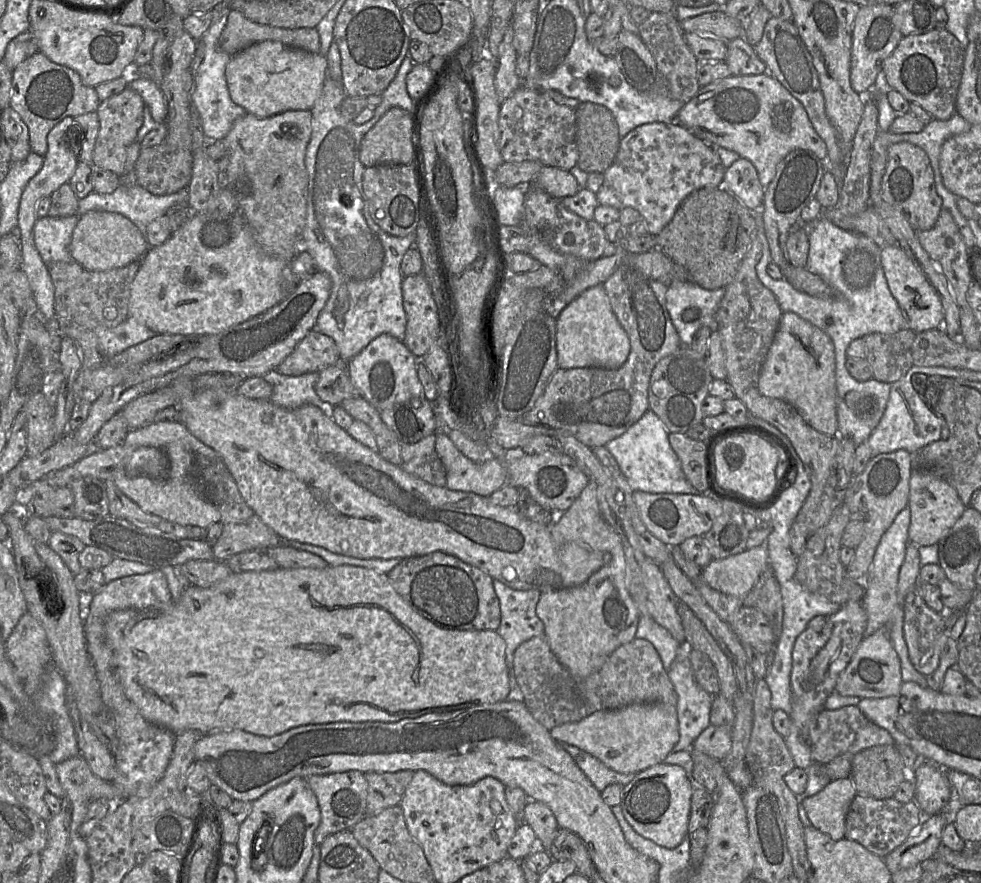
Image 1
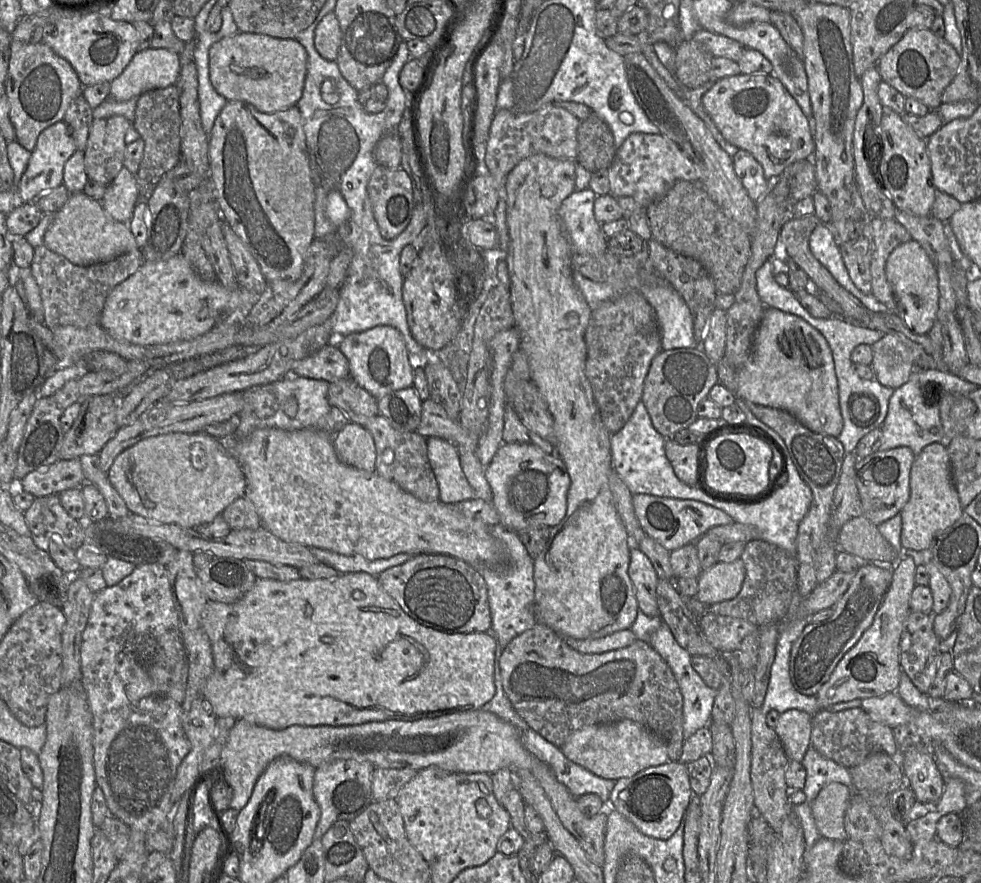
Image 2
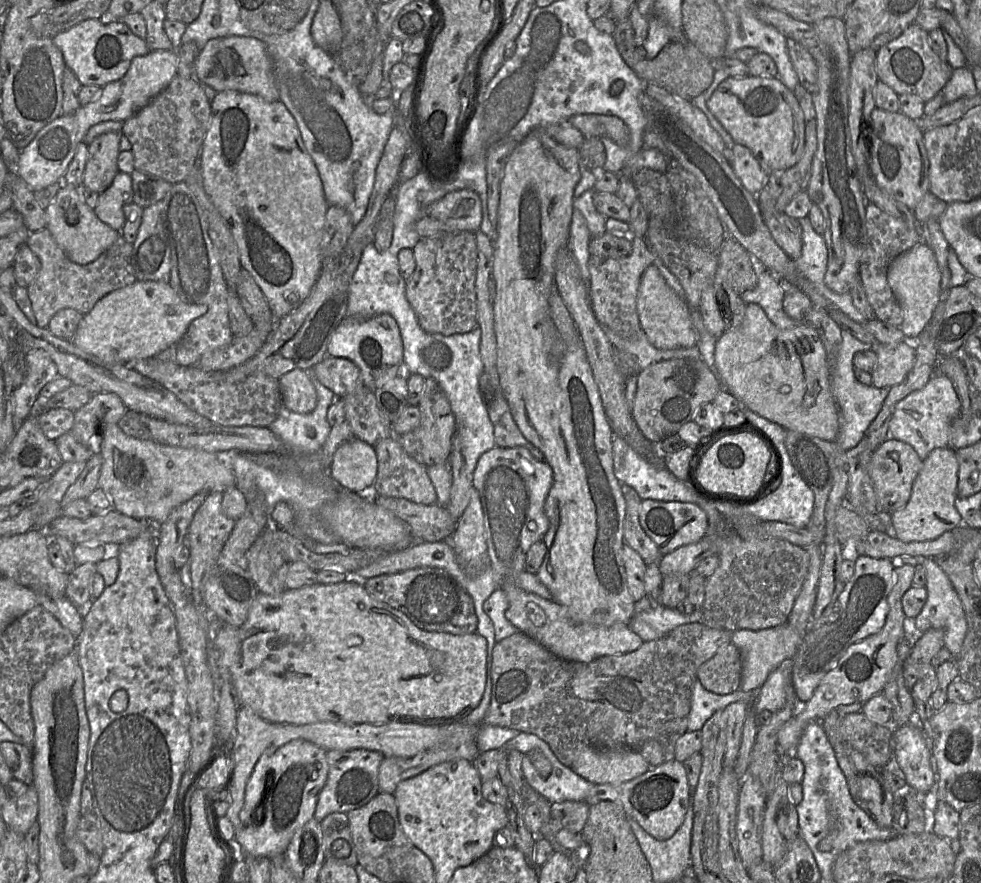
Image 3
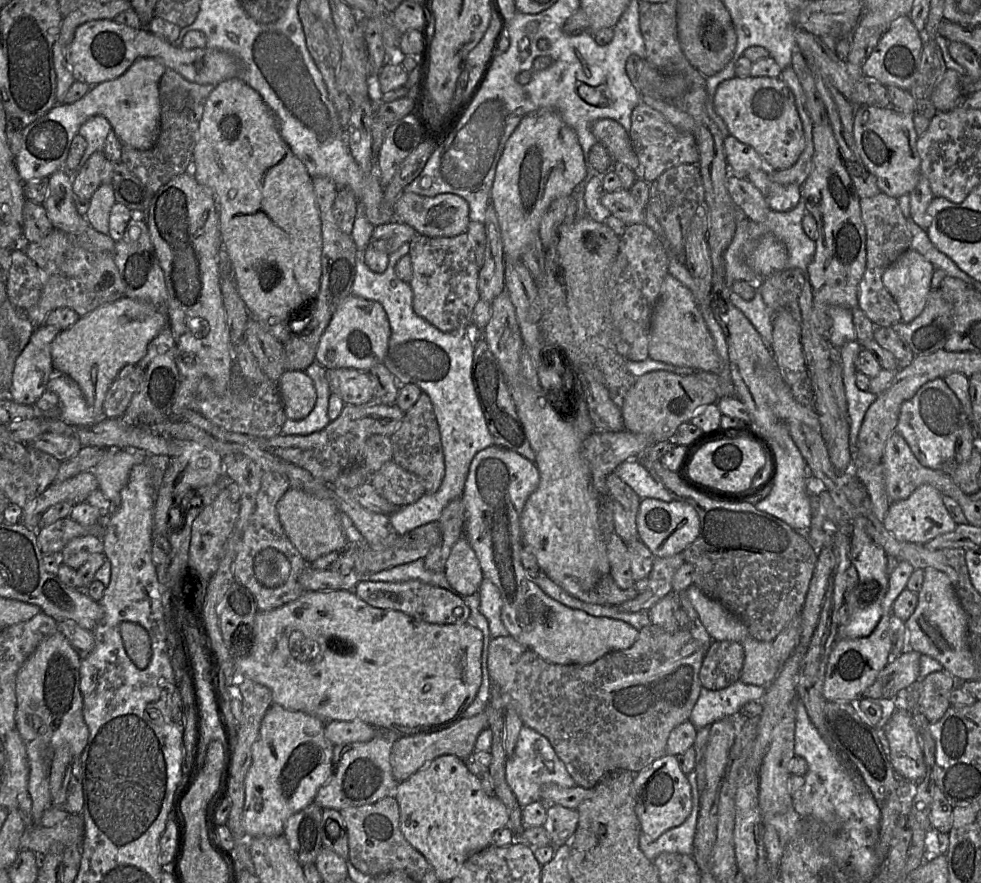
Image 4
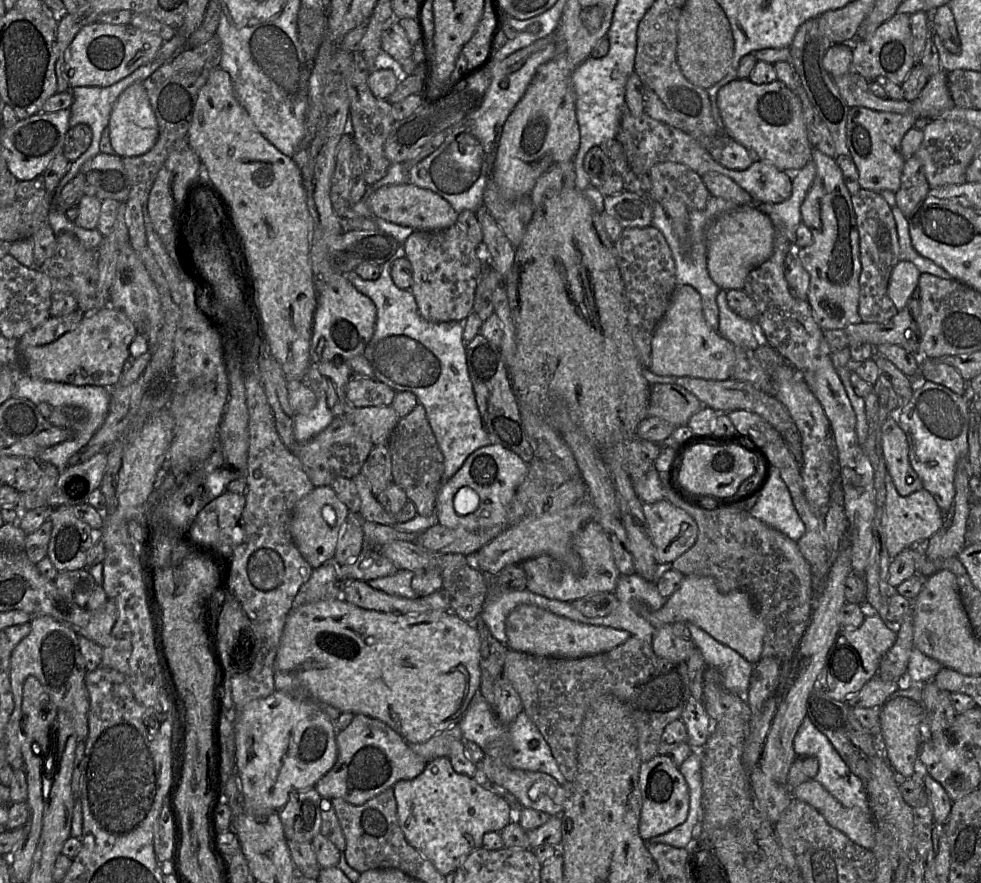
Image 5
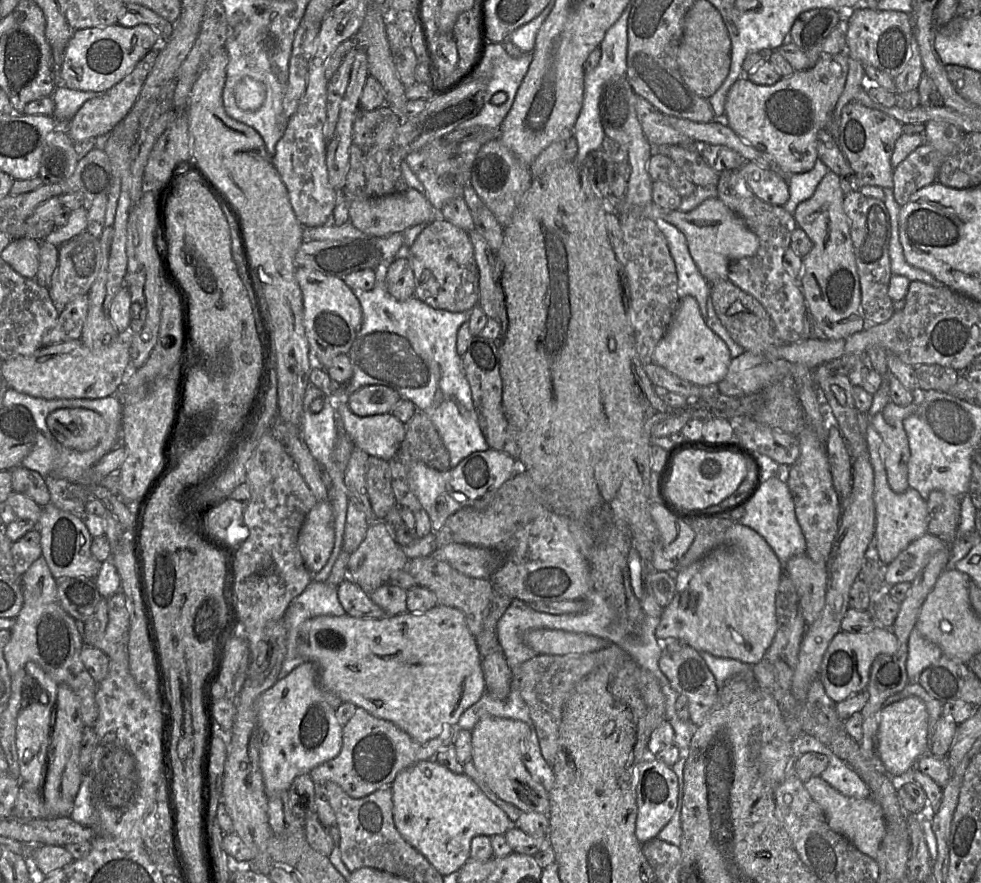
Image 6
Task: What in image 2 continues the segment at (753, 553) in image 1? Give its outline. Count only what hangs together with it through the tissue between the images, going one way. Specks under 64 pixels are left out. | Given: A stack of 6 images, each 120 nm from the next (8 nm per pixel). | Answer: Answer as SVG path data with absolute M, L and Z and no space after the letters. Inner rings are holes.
M740 558L730 563L718 562L698 577L696 599L704 605L732 600L741 591L745 575Z

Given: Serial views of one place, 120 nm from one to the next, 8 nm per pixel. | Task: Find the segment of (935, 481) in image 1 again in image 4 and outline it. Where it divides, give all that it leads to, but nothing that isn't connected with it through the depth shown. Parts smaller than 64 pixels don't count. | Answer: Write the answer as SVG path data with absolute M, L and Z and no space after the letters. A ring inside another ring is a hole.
M919 486L907 499L891 502L883 520L884 527L901 542L925 544L935 537L953 531L957 524L942 499L943 494L934 486Z

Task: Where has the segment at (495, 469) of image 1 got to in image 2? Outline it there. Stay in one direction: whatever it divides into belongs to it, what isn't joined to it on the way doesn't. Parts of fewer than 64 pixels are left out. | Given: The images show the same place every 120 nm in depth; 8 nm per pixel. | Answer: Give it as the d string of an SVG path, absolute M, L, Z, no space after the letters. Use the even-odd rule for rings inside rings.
M427 438L428 459L439 486L439 500L445 504L475 498L460 462L457 447L442 438Z

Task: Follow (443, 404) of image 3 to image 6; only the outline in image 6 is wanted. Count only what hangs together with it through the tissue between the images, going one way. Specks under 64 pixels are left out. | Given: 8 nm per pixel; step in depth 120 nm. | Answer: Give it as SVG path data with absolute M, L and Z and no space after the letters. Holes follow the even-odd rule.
M417 410L415 415L405 424L406 433L398 452L389 461L391 470L392 489L396 505L399 508L408 508L415 516L416 525L414 533L416 538L422 538L430 534L432 530L431 519L425 511L408 482L410 466L415 462L423 462L427 466L438 471L450 469L449 452L445 447L436 427L428 416Z

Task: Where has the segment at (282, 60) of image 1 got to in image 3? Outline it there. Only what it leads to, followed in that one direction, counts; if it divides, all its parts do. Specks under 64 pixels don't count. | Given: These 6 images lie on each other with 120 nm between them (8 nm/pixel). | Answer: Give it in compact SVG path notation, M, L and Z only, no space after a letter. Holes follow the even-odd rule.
M227 36L209 40L196 58L194 77L217 92L235 90L260 96L269 102L279 100L266 45L254 37Z

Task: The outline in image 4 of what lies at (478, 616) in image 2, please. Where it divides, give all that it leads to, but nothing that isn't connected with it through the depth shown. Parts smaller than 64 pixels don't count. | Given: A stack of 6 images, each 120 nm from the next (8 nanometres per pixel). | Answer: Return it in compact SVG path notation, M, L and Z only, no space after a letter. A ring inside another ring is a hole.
M418 580L406 582L360 581L354 593L370 606L380 609L401 611L421 621L432 624L465 624L471 615L470 608L456 591L433 586Z

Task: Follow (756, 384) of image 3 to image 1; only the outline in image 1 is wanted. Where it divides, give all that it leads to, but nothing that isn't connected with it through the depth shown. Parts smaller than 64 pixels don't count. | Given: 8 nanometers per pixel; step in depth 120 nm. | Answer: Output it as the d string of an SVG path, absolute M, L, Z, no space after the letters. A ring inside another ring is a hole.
M782 313L779 327L762 365L759 392L792 405L816 431L838 436L834 345L822 330L795 313Z

